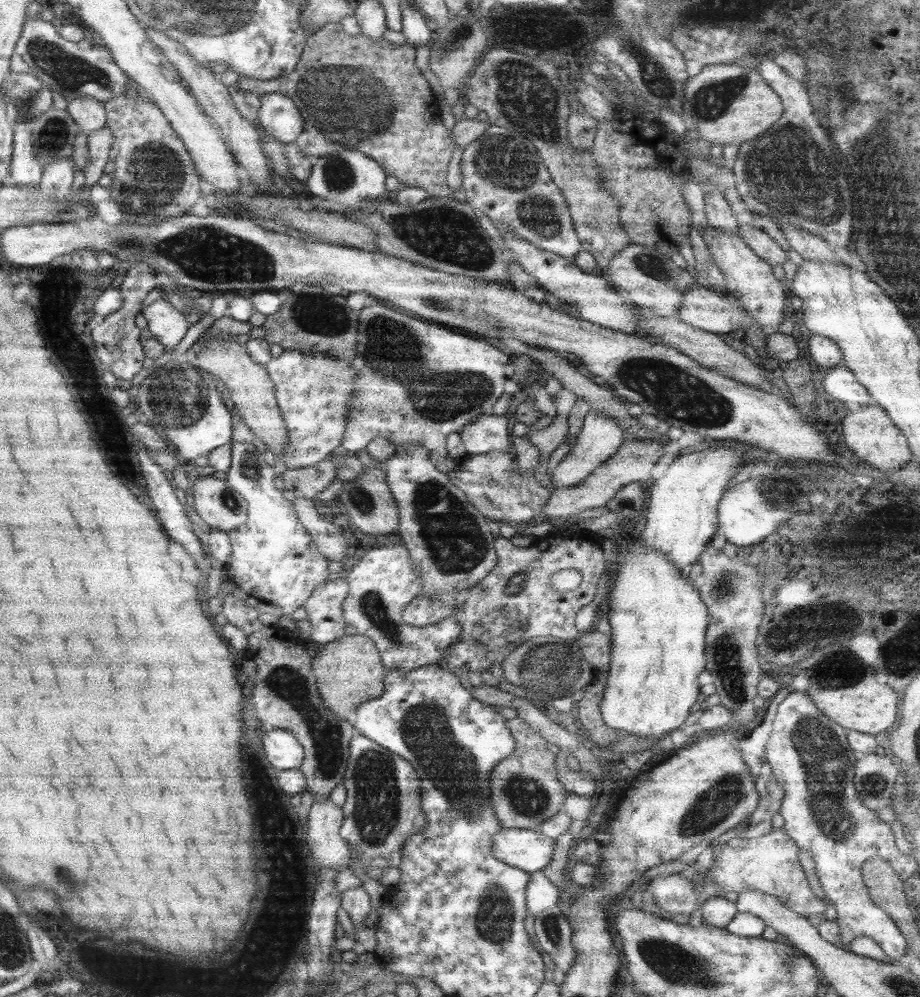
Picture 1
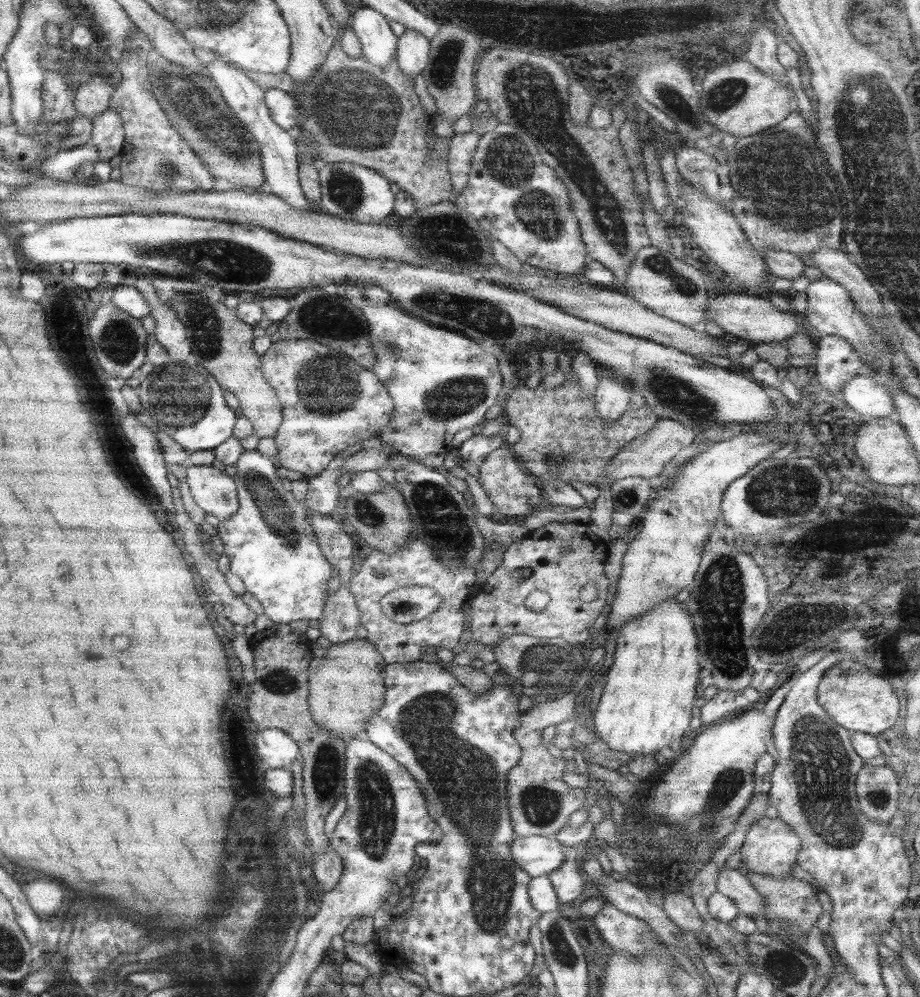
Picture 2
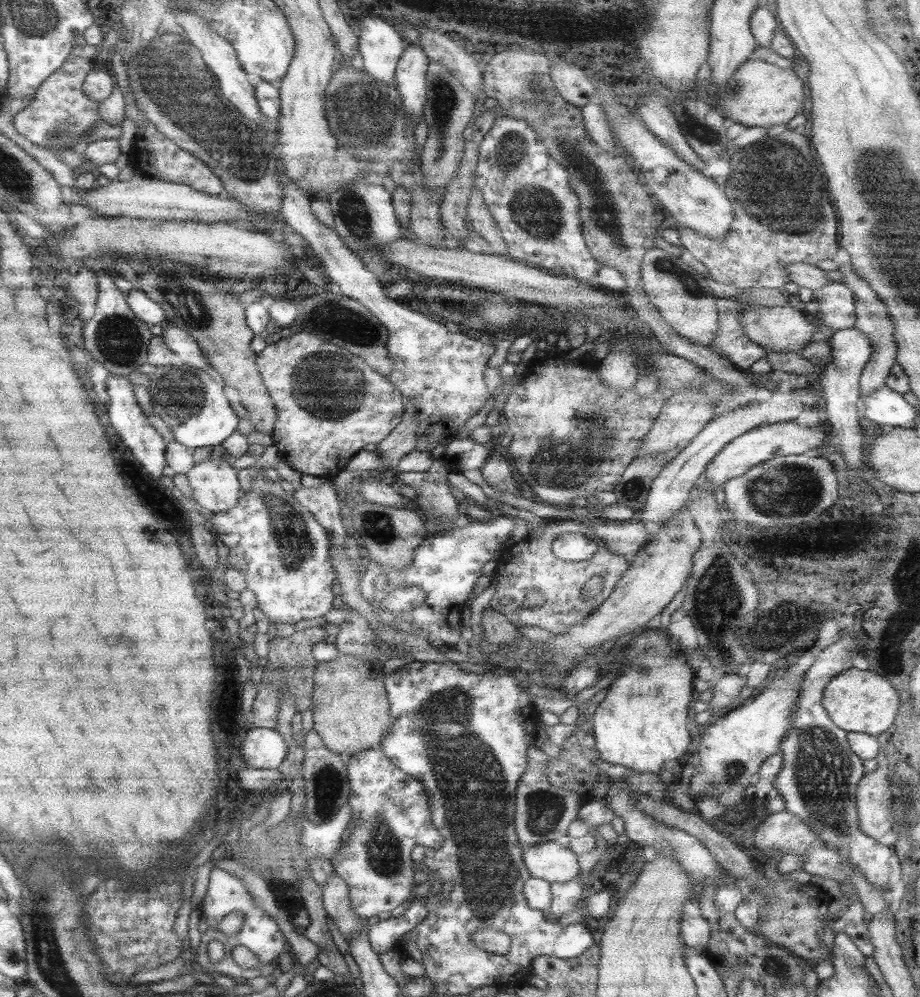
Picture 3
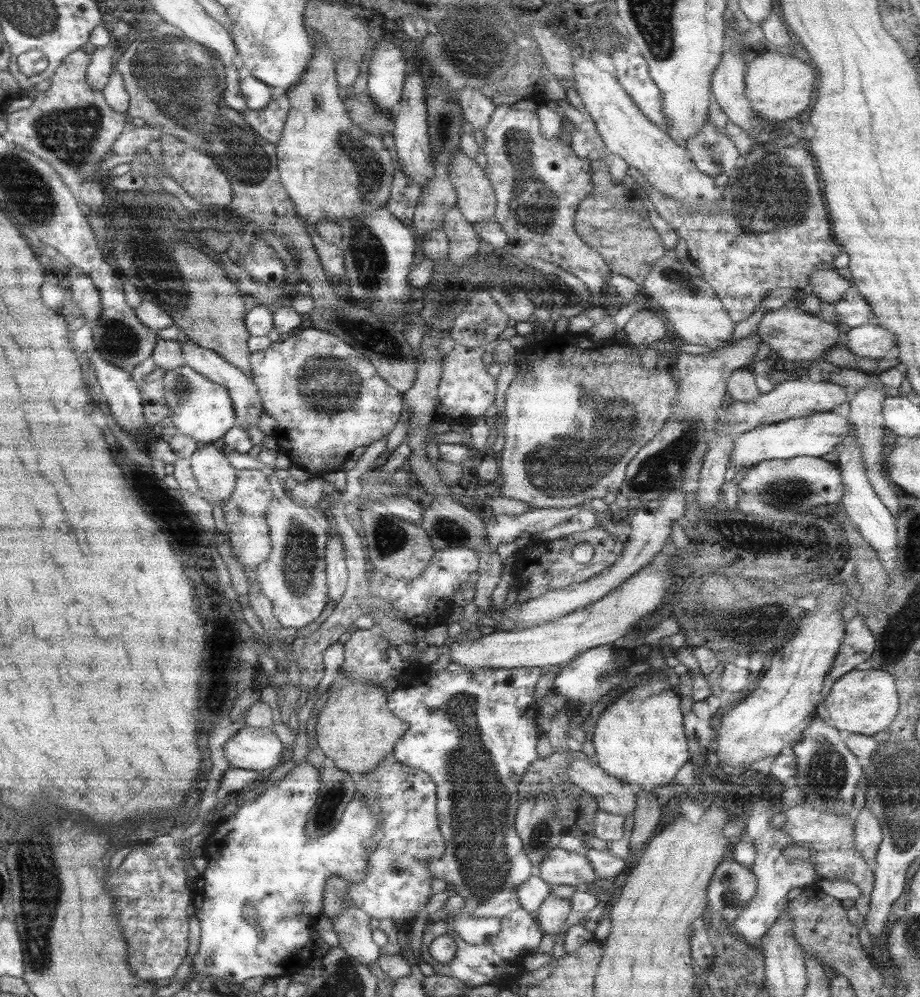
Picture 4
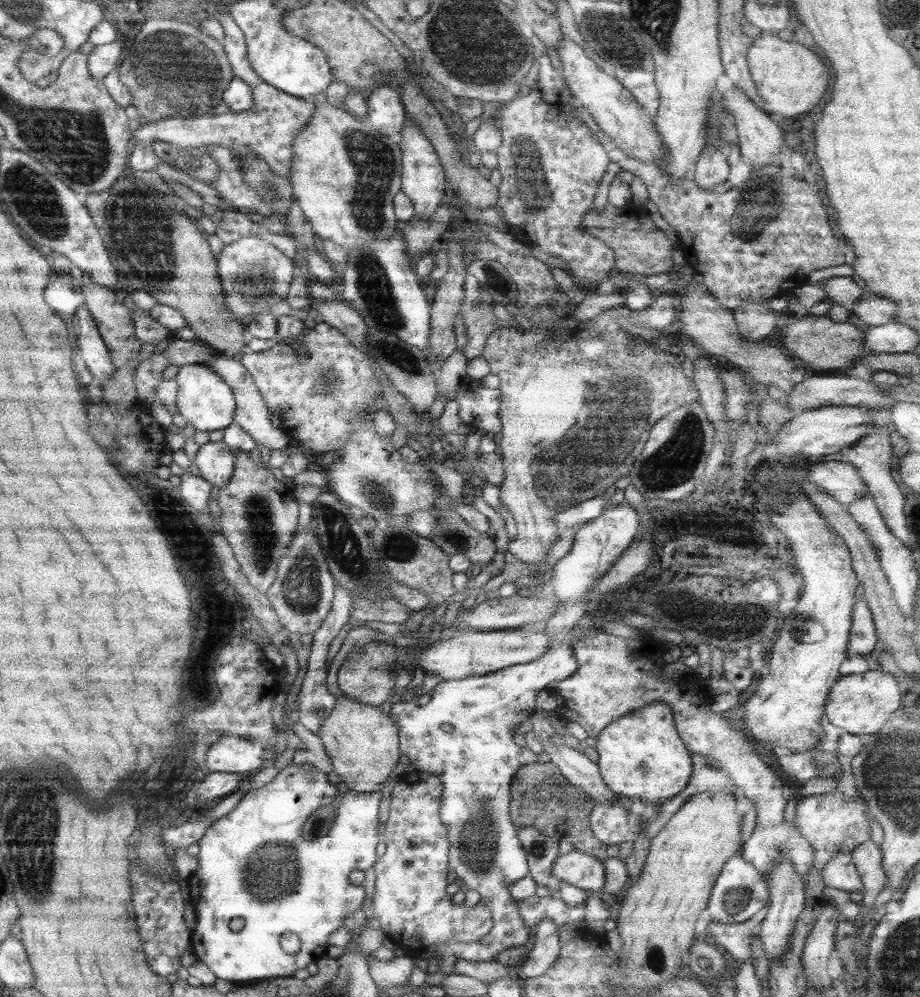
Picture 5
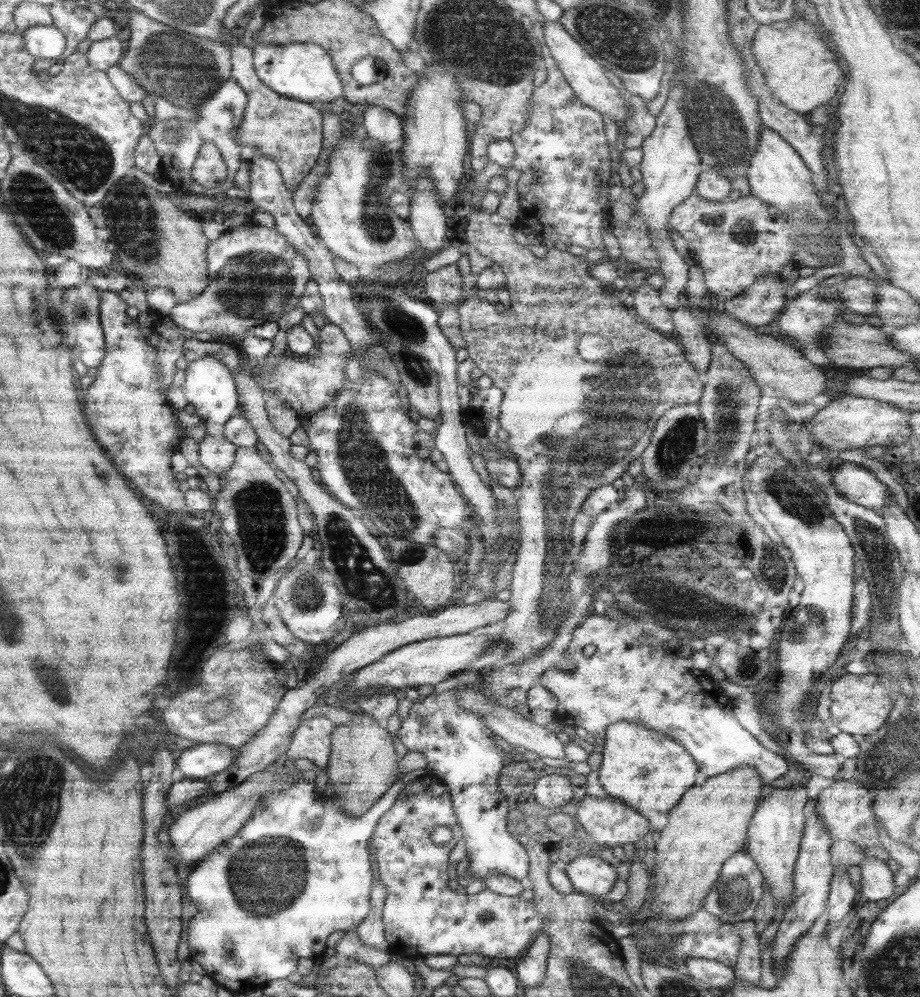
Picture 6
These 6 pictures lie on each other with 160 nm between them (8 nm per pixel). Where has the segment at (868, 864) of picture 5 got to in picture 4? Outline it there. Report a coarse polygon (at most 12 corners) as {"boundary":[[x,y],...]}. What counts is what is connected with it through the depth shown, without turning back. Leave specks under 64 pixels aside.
{"boundary":[[863,807],[853,813],[853,848],[872,858],[882,839],[879,819]]}

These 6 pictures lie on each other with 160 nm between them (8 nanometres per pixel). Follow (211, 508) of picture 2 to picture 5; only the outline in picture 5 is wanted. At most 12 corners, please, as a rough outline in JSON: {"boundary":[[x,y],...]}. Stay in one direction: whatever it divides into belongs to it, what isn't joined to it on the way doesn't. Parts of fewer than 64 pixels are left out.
{"boundary":[[210,439],[191,462],[211,487],[221,488],[234,465],[231,448]]}

